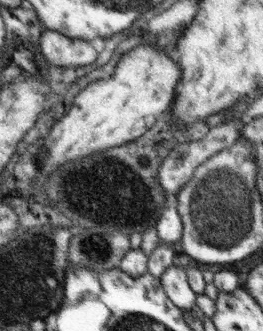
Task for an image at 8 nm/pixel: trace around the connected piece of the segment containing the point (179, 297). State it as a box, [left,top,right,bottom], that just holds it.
[160,266,194,308]

